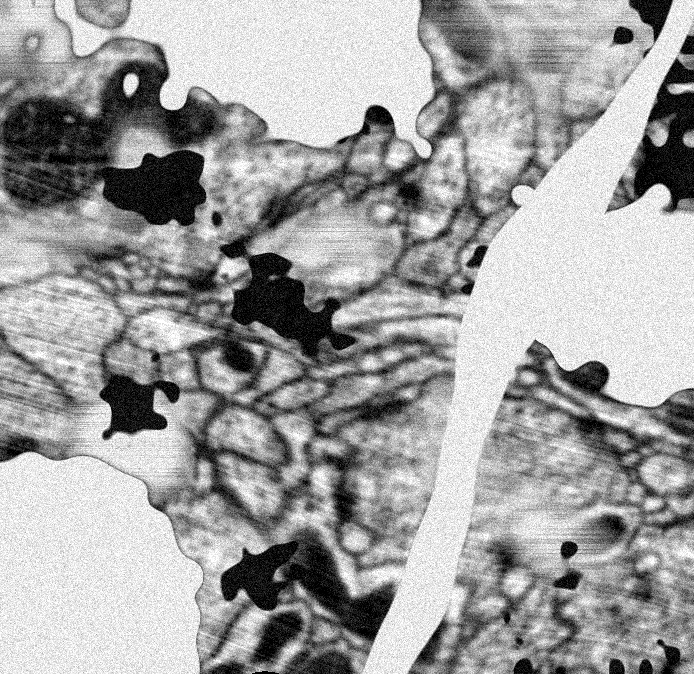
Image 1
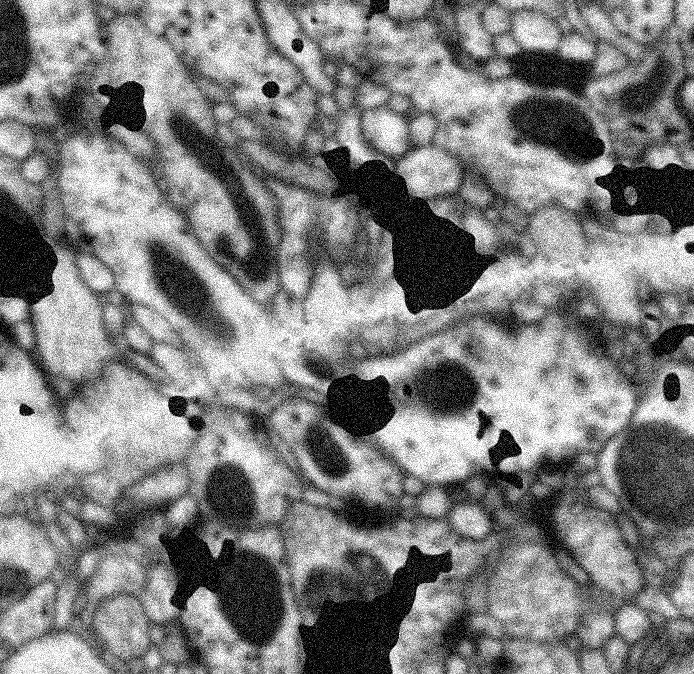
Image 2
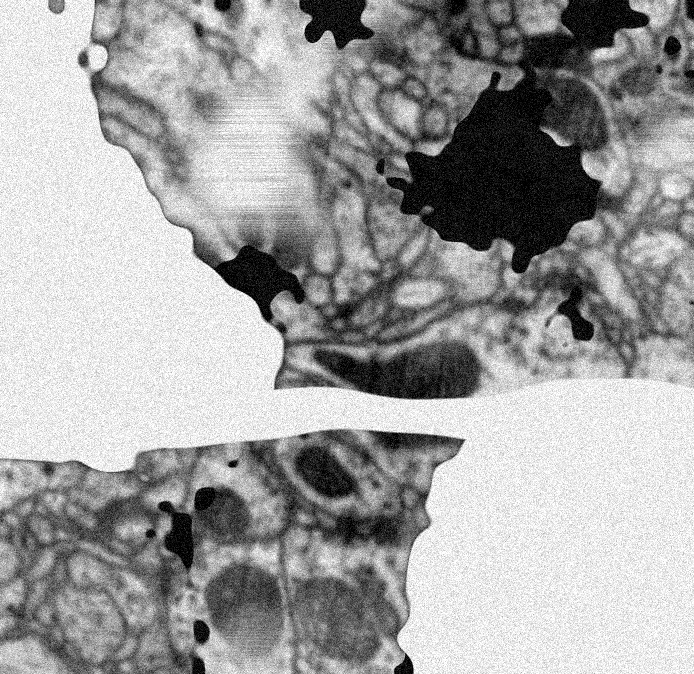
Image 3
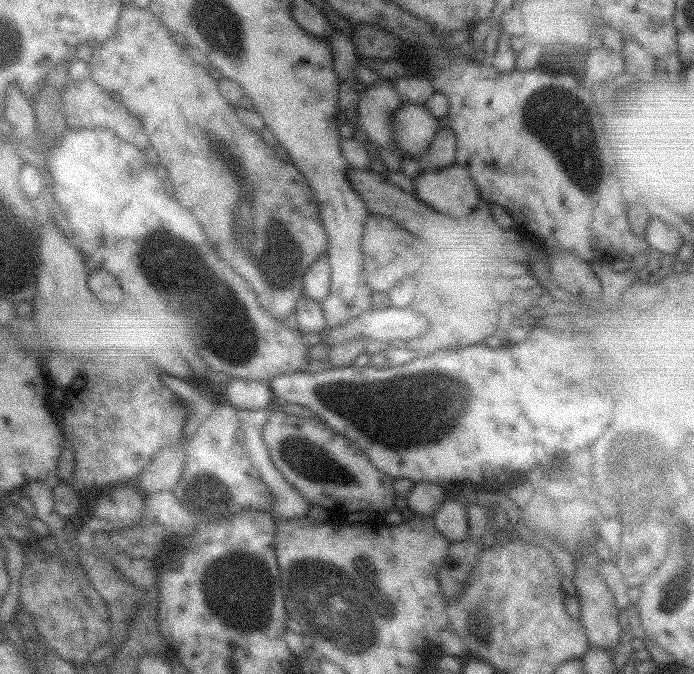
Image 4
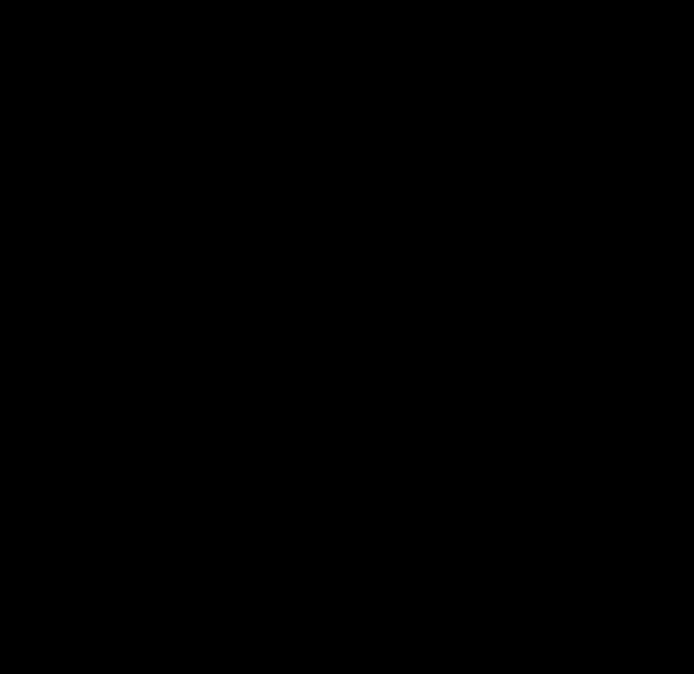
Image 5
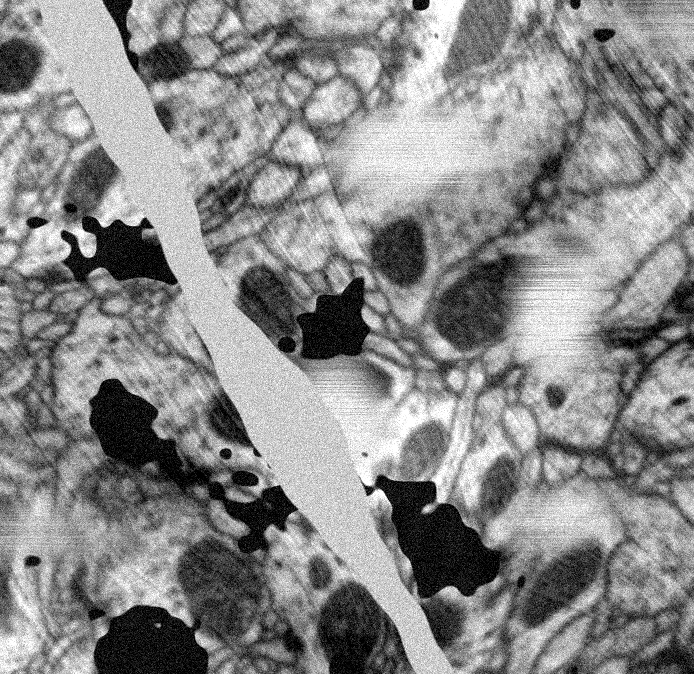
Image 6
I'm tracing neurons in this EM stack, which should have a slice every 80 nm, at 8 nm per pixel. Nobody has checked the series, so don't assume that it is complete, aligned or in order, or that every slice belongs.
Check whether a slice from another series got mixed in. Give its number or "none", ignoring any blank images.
1

